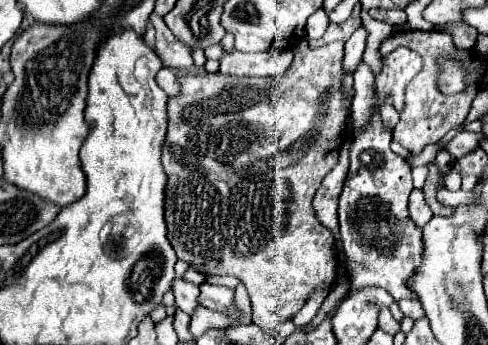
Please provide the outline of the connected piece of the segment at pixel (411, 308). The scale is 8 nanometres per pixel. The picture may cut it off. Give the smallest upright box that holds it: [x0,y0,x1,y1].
[398,300,424,322]

